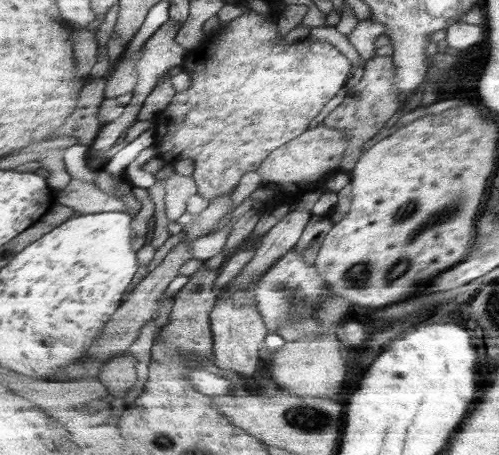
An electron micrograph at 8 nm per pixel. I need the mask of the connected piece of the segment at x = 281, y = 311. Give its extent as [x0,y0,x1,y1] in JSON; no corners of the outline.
[255,249,333,332]

